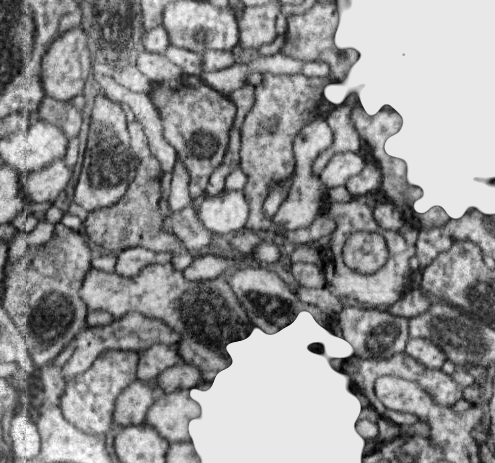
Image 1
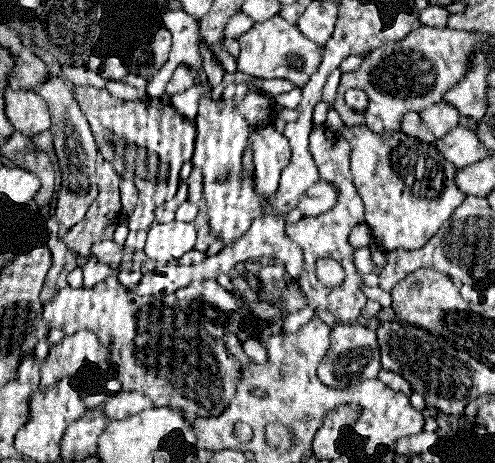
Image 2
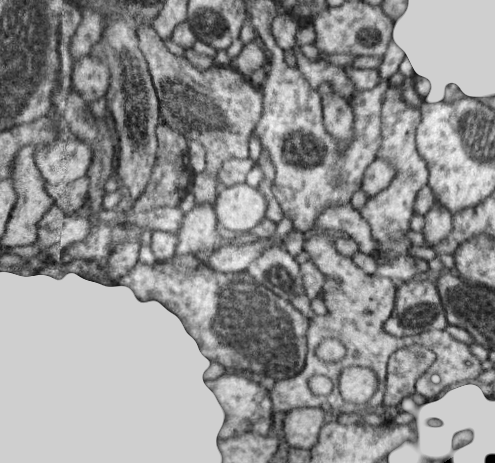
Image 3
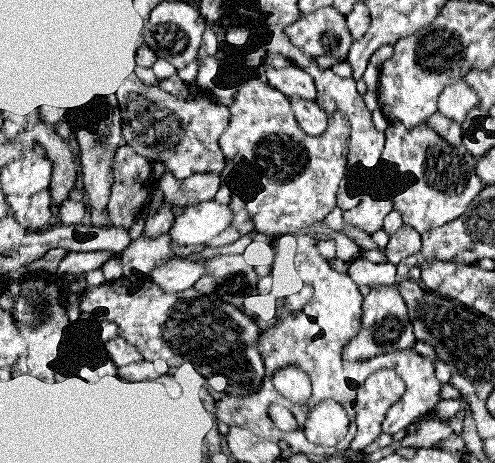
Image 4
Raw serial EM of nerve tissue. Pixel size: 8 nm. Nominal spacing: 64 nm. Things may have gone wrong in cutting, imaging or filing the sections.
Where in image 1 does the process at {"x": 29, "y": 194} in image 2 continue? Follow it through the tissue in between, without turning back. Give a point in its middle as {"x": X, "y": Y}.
{"x": 31, "y": 151}

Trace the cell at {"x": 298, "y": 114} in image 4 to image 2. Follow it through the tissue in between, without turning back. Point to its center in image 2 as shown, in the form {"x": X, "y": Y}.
{"x": 271, "y": 152}

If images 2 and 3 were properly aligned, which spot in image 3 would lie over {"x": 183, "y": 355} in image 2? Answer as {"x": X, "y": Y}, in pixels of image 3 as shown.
{"x": 262, "y": 324}

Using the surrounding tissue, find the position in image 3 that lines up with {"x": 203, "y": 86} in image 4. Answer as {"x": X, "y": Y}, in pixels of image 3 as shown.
{"x": 238, "y": 74}

